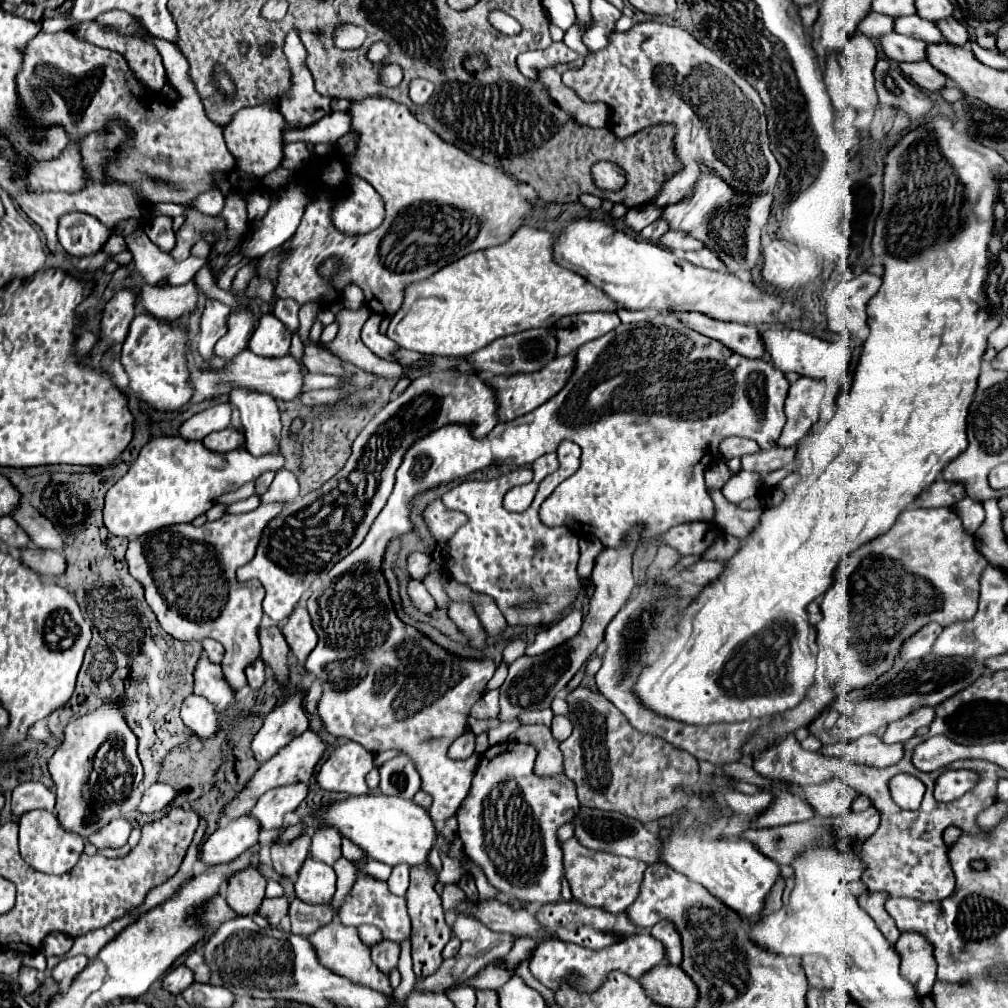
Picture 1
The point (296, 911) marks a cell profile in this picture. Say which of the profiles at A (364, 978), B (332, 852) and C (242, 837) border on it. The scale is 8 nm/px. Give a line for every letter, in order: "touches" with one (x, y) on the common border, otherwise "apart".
A: touches (321, 927)
B: apart
C: apart

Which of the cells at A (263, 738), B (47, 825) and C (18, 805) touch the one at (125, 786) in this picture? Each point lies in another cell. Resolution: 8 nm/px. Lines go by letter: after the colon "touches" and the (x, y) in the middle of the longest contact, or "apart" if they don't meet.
A: apart
B: touches (65, 828)
C: touches (54, 802)

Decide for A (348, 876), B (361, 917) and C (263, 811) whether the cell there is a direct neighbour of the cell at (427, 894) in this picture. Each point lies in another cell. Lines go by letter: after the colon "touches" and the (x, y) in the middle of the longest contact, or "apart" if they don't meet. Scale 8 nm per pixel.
A: apart
B: touches (409, 917)
C: apart

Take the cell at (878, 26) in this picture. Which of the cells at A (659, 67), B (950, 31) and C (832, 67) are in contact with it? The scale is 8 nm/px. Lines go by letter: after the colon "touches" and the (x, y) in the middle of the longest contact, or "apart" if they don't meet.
A: apart
B: apart
C: touches (867, 36)

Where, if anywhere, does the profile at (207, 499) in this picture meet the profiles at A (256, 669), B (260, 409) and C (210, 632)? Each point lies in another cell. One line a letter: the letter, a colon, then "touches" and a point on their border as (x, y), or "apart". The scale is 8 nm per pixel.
A: apart
B: touches (261, 454)
C: touches (159, 529)

